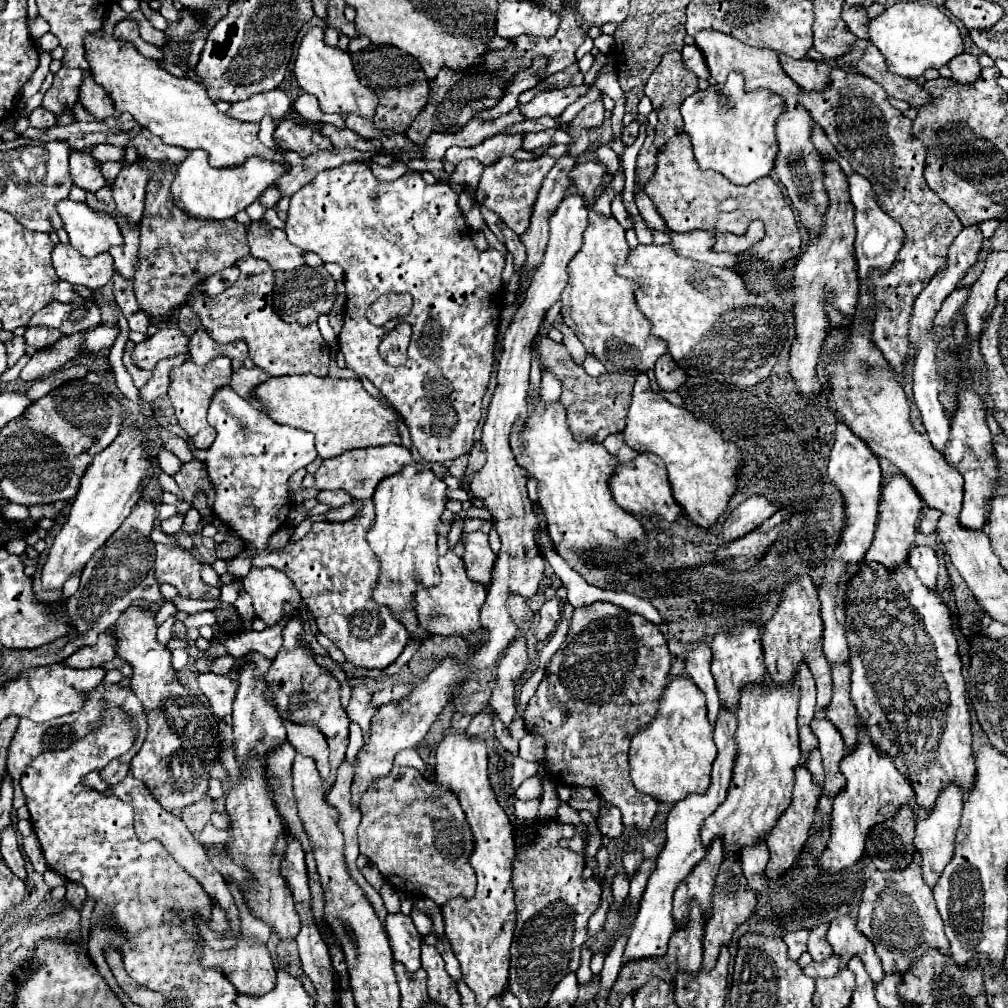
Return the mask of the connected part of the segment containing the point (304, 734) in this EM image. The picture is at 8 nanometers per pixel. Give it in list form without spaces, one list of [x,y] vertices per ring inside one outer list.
[[[284,721],[284,727],[288,731],[288,741],[292,741],[294,751],[302,753],[302,755],[310,755],[316,759],[318,771],[320,775],[328,775],[330,773],[330,765],[328,765],[328,747],[326,738],[320,731],[316,731],[312,725],[294,725]]]

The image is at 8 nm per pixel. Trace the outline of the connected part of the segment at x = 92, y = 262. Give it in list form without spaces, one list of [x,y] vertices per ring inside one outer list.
[[[56,245],[52,251],[52,263],[60,279],[76,285],[86,285],[92,291],[110,283],[114,275],[114,259],[110,253],[96,255],[92,259],[80,255],[70,245]]]

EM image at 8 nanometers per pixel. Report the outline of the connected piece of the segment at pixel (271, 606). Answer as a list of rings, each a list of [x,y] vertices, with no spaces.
[[[254,567],[248,577],[242,579],[242,587],[252,597],[256,617],[260,617],[266,625],[280,623],[280,619],[284,617],[284,603],[292,603],[294,609],[302,605],[298,589],[284,573],[272,567]]]

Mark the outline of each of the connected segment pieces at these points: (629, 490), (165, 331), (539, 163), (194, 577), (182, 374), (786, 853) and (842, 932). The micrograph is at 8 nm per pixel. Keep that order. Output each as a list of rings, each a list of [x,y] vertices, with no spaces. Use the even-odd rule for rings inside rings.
[[[640,453],[634,461],[622,463],[618,473],[612,475],[610,479],[610,489],[616,503],[632,515],[642,515],[642,517],[658,515],[668,523],[674,523],[678,517],[682,517],[682,507],[672,499],[666,467],[660,457],[654,457],[650,453]]]
[[[162,327],[134,347],[132,361],[136,367],[152,371],[160,359],[174,357],[184,351],[188,351],[188,337],[176,327]]]
[[[542,155],[532,161],[516,161],[514,157],[502,157],[494,165],[488,165],[480,177],[480,185],[476,191],[476,201],[486,209],[494,211],[500,221],[504,221],[516,235],[522,235],[528,229],[528,219],[532,215],[532,205],[536,203],[536,195],[540,191],[540,183],[552,169],[556,159]]]
[[[156,545],[156,579],[170,583],[180,595],[192,599],[218,599],[220,591],[200,579],[200,563],[188,551],[168,545]]]
[[[222,357],[222,367],[216,363],[210,363],[206,367],[198,367],[188,359],[182,367],[172,369],[172,373],[170,373],[168,397],[172,401],[178,425],[184,429],[184,433],[188,435],[188,439],[192,441],[192,445],[196,449],[208,449],[214,443],[216,431],[208,423],[206,413],[208,413],[208,407],[212,403],[212,395],[216,393],[216,387],[230,385],[230,377],[232,377],[232,365],[230,365],[230,359],[226,359],[226,357]]]
[[[802,765],[796,767],[796,783],[794,783],[794,797],[792,797],[792,805],[786,809],[786,813],[780,817],[780,821],[776,823],[776,827],[772,829],[772,833],[768,835],[768,851],[770,851],[770,863],[766,865],[766,877],[768,879],[778,879],[780,875],[784,875],[794,861],[798,859],[810,829],[814,825],[814,811],[818,805],[818,797],[820,797],[822,789],[812,781],[812,775],[808,769],[804,769]]]
[[[850,915],[838,917],[830,923],[828,935],[826,935],[828,943],[834,949],[834,955],[840,957],[840,969],[846,969],[848,961],[858,955],[868,971],[868,975],[872,977],[874,983],[880,983],[880,979],[884,977],[882,971],[882,963],[878,959],[878,955],[874,953],[874,945],[868,937],[864,937],[862,933],[856,931],[856,919]]]

